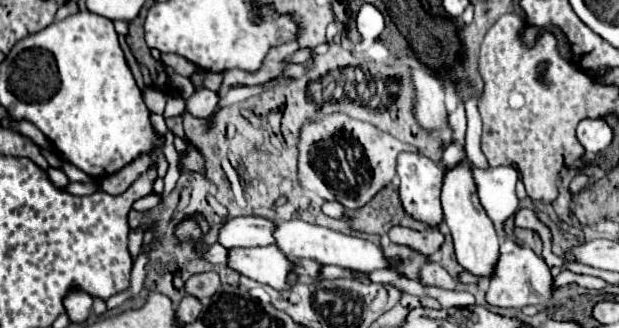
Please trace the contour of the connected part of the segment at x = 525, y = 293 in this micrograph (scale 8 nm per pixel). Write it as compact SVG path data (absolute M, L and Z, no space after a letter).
M503 240L501 242L501 258L495 268L495 274L491 278L491 284L487 288L487 302L489 306L497 308L517 308L523 306L537 306L537 308L549 308L559 306L553 298L553 276L549 272L549 266L545 260L541 260L531 248L521 248L515 240Z

